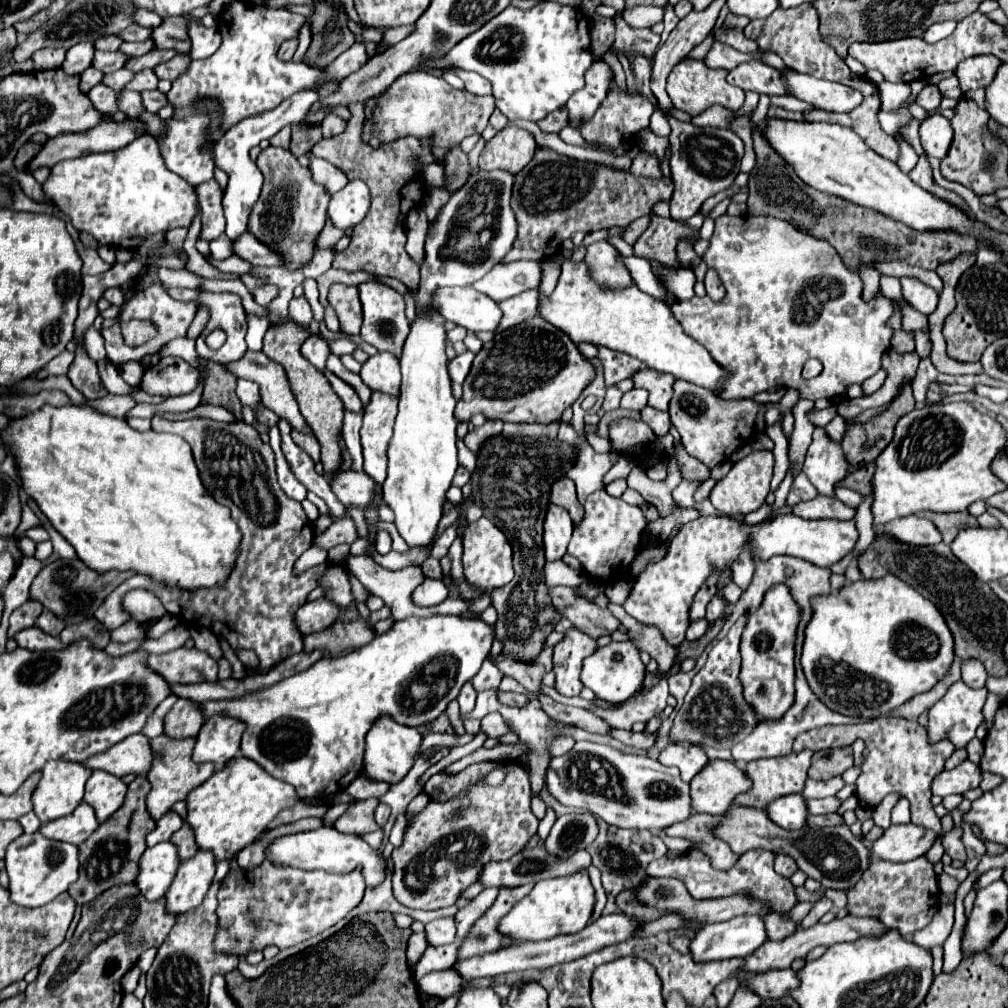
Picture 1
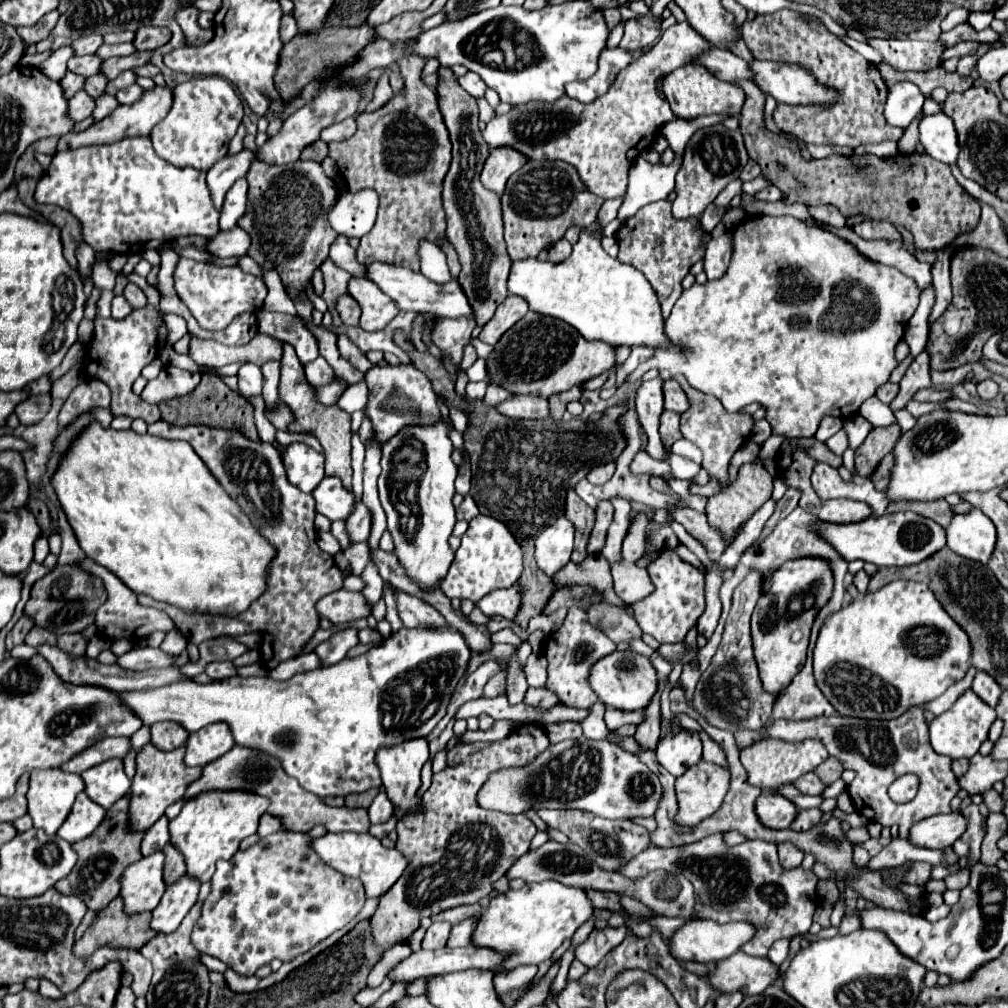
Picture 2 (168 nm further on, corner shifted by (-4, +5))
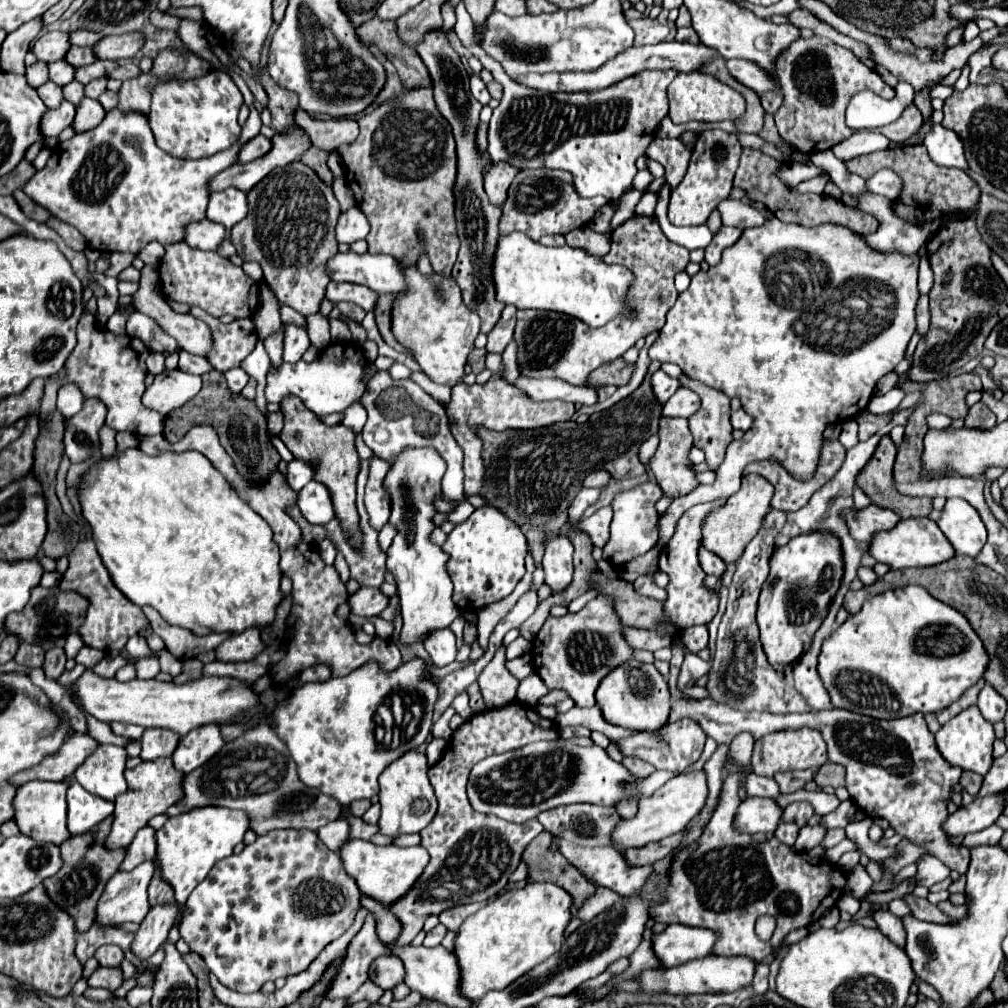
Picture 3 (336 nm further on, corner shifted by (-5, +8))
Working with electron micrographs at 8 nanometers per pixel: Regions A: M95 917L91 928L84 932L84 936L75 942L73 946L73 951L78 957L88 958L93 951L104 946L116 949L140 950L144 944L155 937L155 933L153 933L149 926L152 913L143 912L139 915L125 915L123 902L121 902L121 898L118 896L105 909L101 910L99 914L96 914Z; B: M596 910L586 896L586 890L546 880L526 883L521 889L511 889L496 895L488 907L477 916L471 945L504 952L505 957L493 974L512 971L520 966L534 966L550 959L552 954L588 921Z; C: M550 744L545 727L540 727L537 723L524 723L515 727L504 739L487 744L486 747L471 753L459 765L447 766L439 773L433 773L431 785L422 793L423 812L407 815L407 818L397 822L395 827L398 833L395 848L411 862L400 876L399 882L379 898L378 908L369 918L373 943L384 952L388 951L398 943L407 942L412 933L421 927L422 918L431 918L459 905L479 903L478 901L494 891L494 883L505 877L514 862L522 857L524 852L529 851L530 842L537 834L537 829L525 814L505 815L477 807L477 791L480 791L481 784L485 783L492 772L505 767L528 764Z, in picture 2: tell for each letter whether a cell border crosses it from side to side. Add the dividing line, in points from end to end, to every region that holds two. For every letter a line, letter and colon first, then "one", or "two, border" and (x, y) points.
A: one
B: one
C: one

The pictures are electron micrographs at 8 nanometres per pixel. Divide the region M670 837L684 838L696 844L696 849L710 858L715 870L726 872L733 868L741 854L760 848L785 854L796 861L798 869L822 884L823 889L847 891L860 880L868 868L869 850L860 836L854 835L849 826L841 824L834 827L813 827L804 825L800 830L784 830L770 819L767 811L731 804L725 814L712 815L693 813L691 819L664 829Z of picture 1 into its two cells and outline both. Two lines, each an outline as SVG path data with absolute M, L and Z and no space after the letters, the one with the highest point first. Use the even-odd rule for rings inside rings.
M731 804L725 812L726 819L715 830L716 836L728 842L735 854L745 854L748 850L760 848L785 854L796 861L798 869L822 884L823 889L847 891L860 880L868 868L869 850L860 836L854 835L849 826L841 824L834 827L813 827L804 825L800 830L784 830L770 819L767 811Z
M693 813L691 819L664 829L670 837L684 838L696 844L696 849L710 858L715 870L726 872L733 868L740 859L739 854L732 851L730 844L716 836L715 830L726 814L712 815Z

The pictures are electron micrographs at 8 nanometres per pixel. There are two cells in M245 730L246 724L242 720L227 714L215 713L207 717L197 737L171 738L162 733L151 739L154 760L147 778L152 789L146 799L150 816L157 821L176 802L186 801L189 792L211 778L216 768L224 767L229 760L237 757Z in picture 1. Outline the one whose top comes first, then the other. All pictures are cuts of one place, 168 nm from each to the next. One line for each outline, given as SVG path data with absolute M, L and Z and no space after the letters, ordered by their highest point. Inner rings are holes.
M215 713L213 716L207 717L196 737L192 760L199 763L213 762L216 768L224 767L229 760L239 755L242 735L244 735L245 730L246 724L242 720L233 718L233 716Z
M162 733L151 739L151 748L154 751L152 768L147 774L152 789L146 799L146 805L150 816L157 821L179 801L186 801L189 792L193 788L203 784L212 777L216 771L213 762L194 762L192 760L196 737L171 738Z

